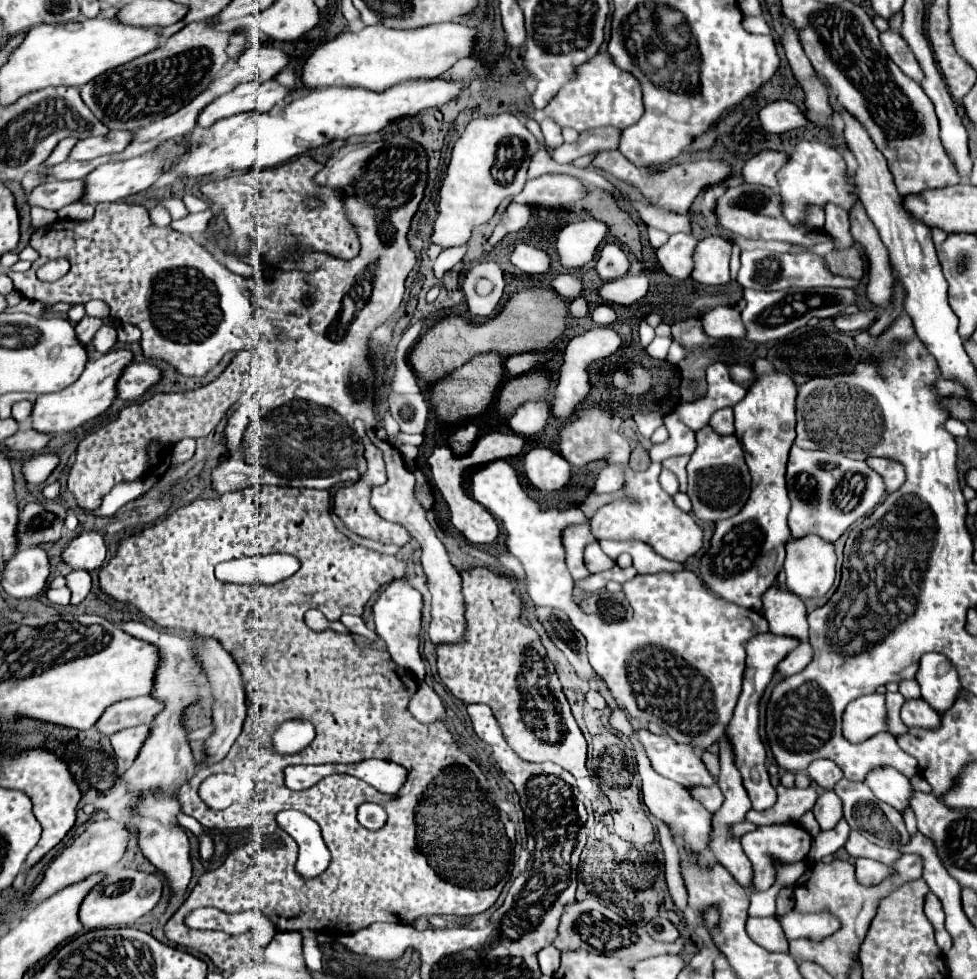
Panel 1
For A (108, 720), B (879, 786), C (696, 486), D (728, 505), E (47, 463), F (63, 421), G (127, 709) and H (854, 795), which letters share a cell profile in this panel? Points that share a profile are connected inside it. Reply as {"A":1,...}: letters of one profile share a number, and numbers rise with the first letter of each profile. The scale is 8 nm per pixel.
{"A":1,"B":2,"C":3,"D":3,"E":4,"F":5,"G":1,"H":6}

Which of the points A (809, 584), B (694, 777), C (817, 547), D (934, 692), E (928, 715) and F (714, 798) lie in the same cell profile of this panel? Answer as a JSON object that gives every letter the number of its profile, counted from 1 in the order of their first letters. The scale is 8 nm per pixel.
{"A":1,"B":2,"C":1,"D":3,"E":4,"F":5}

